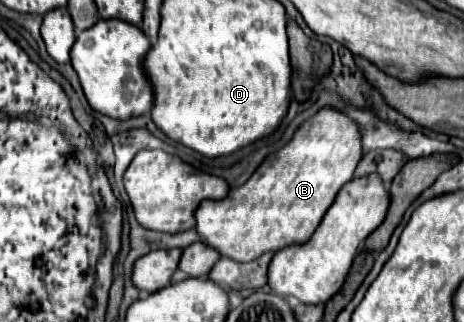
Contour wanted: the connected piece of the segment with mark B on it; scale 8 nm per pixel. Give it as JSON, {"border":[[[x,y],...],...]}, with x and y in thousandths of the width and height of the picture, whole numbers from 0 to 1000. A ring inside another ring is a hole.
{"border":[[[694,332],[668,376],[647,388],[603,475],[569,494],[526,575],[500,587],[474,624],[435,624],[422,655],[422,711],[440,755],[517,817],[629,755],[659,755],[733,581],[763,550],[776,494],[776,388],[716,332]]]}

